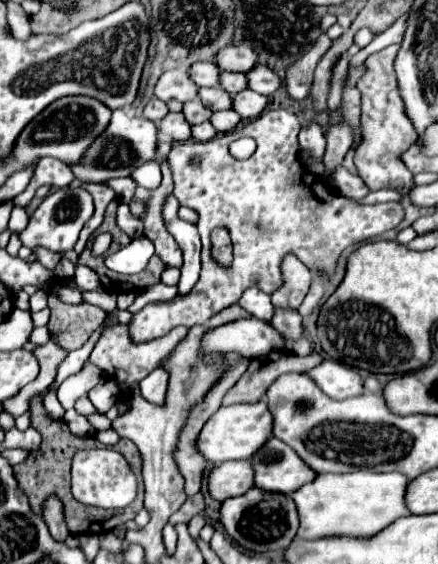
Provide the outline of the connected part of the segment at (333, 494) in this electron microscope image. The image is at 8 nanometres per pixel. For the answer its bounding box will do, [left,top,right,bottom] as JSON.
[291,471,409,539]

